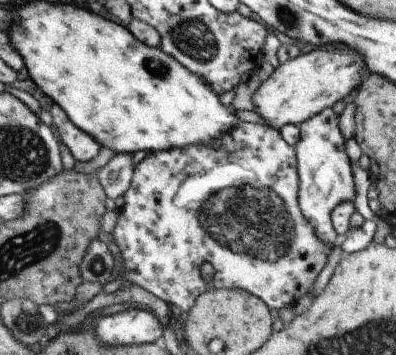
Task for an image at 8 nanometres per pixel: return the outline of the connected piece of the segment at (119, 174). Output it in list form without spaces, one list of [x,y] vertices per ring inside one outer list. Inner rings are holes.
[[[118,153],[106,166],[98,172],[99,181],[108,198],[118,198],[130,188],[135,167],[132,161],[133,155],[128,153]]]

